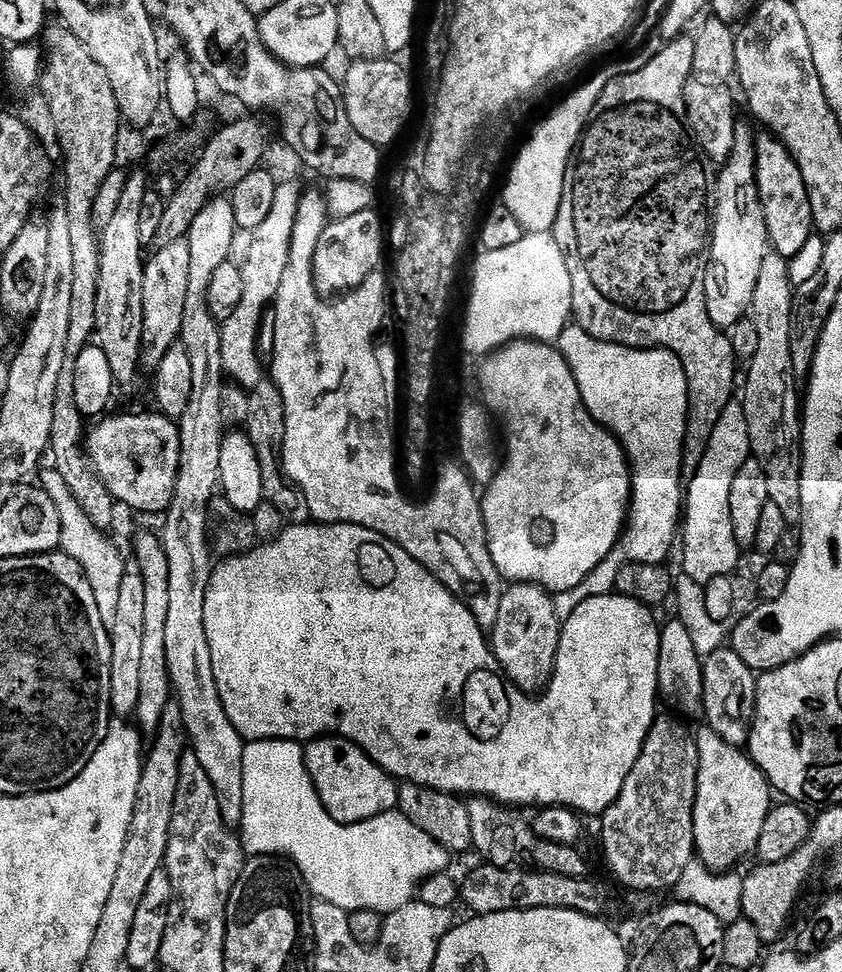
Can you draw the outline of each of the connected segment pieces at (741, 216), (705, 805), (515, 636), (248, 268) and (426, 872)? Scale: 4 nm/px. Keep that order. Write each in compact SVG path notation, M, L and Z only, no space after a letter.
M744 122L736 125L732 152L719 172L720 177L714 180L716 206L714 202L710 212L710 243L706 249L706 267L702 272L702 299L704 309L708 311L708 323L715 328L729 330L746 316L754 286L760 283L765 267L764 251L770 248L768 227L764 224L762 204L756 194L754 135Z
M701 727L698 733L699 764L697 766L696 799L692 807L692 830L694 852L703 867L716 874L724 874L743 856L751 857L758 846L758 834L762 834L762 822L766 822L768 811L774 807L773 789L764 777L763 770L752 761L747 751L726 743L712 728Z
M512 584L501 591L498 618L490 629L490 647L499 671L506 677L511 687L518 688L525 694L536 694L547 685L556 665L556 651L560 648L561 627L562 617L556 611L553 597L543 588L538 588L535 584Z
M288 180L283 183L277 183L274 194L274 200L271 202L270 212L266 220L260 226L251 229L249 233L250 242L246 250L244 262L240 268L240 292L238 288L238 297L231 311L225 315L224 324L221 323L219 329L218 360L221 360L225 372L236 382L241 389L251 390L262 380L262 366L258 362L256 352L256 340L258 338L259 324L262 320L262 314L267 311L272 300L275 299L278 284L282 280L282 272L285 269L289 258L289 246L292 243L293 226L296 221L298 206L303 196L304 188L298 183Z
M254 740L245 743L244 753L242 754L242 818L238 825L238 835L244 845L244 851L249 857L253 856L279 856L287 858L295 864L297 870L302 874L304 883L308 885L308 891L317 901L325 904L338 906L342 911L351 913L356 911L374 911L387 914L398 910L402 906L413 903L417 895L418 886L424 881L430 880L441 875L440 872L448 864L450 853L448 849L442 847L436 840L430 838L418 826L407 822L399 822L395 811L383 812L381 816L375 816L372 820L363 820L357 824L337 824L334 818L322 806L322 802L316 793L316 787L312 785L310 774L304 765L305 745L298 740Z

